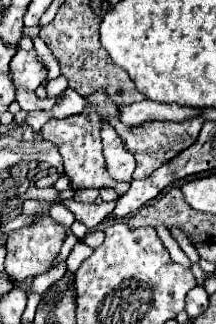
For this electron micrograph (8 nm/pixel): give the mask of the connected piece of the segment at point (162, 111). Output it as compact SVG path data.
M140 101L132 105L118 107L118 117L124 125L142 125L148 121L184 121L190 117L200 115L198 109L192 107L180 107L180 105L164 105L164 103L154 103L154 101Z

